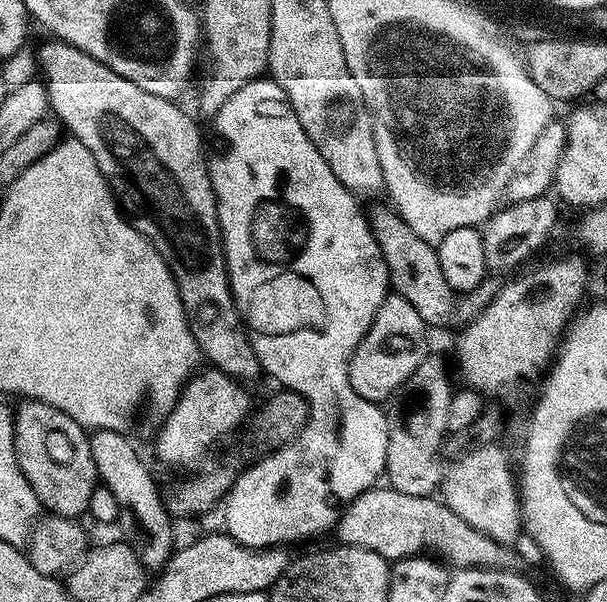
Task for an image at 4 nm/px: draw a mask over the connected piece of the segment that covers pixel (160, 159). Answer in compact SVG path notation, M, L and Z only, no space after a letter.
M47 40L51 41L45 42L39 49L39 69L44 73L42 76L47 86L50 112L64 130L85 146L93 159L97 159L97 167L111 186L123 216L141 236L149 239L161 259L165 259L177 283L193 339L206 364L240 383L251 383L255 376L260 376L259 360L255 357L253 343L247 334L248 328L231 294L211 170L208 158L203 158L203 137L194 119L182 109L182 104L149 95L149 91L141 91L137 83L121 79L117 71L109 71L109 67L85 55L85 51L65 41Z

